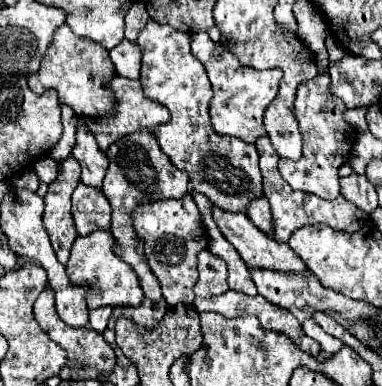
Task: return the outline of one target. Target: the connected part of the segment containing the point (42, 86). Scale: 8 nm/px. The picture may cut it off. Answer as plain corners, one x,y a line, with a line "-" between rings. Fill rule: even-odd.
60,25
54,33
50,49
44,53
38,71
28,75
28,87
36,95
42,95
46,89
56,89
60,103
72,107
76,115
100,117
114,109
114,95
110,93
110,89
102,87
102,81
106,83
112,75
114,65
102,45
94,41
82,41
70,31
68,25

